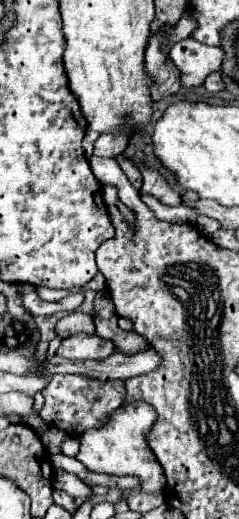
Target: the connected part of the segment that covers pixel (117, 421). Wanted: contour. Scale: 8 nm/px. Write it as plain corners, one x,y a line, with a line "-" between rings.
135,401
131,405
119,407
115,413
109,415
109,421
105,423
105,427
91,429
79,437
81,447
75,459
81,461
93,473
107,473
107,475
117,475
117,477
135,475
141,479
143,487
151,491
163,489
165,487
163,467
159,465
159,461
155,459
153,451
147,447
147,441
145,441
145,433
153,427
155,419
157,419
155,411
145,401
141,403

